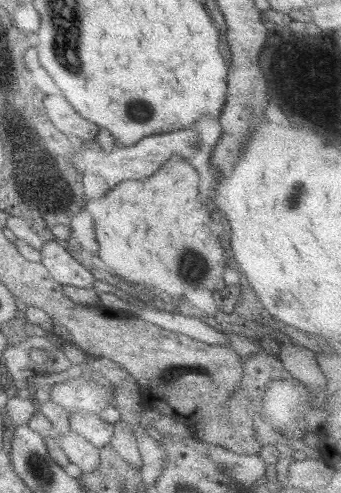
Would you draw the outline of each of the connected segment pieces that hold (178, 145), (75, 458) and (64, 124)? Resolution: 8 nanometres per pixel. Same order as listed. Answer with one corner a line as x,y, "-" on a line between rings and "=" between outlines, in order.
181,129
174,130
170,133
155,134
141,138
135,145
129,147
117,146
109,151
109,154
105,154
99,145
95,144
91,150
83,150
79,154
73,156
73,166
75,170
79,170
79,174
85,174
85,172
95,172
101,176
101,180
107,183
110,189
116,184
125,180
141,180
154,174
156,170
159,170
172,156
178,156
179,158
187,161
194,156
197,149
197,143
199,138
193,129
=
70,430
67,434
56,438
68,458
68,461
78,466
79,471
93,472
100,466
98,449
82,436
=
49,96
43,100
47,116
51,124
63,132
63,134
73,134
81,140
93,140
97,134
97,126
75,114
75,110
65,102
63,96

